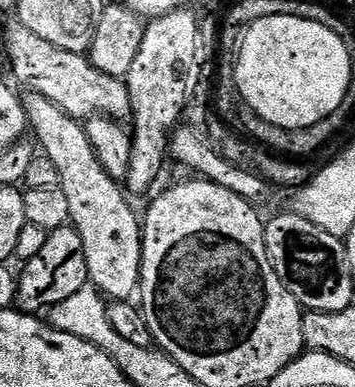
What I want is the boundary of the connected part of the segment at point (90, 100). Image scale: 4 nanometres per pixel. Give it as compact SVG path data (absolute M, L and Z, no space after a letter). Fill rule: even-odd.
M65 50L65 58L61 58L65 66L53 66L53 74L45 74L41 82L33 82L29 88L41 86L41 95L47 97L70 117L86 120L93 115L104 115L114 120L132 115L132 104L128 96L126 83L119 78L99 72L85 54L72 54Z

